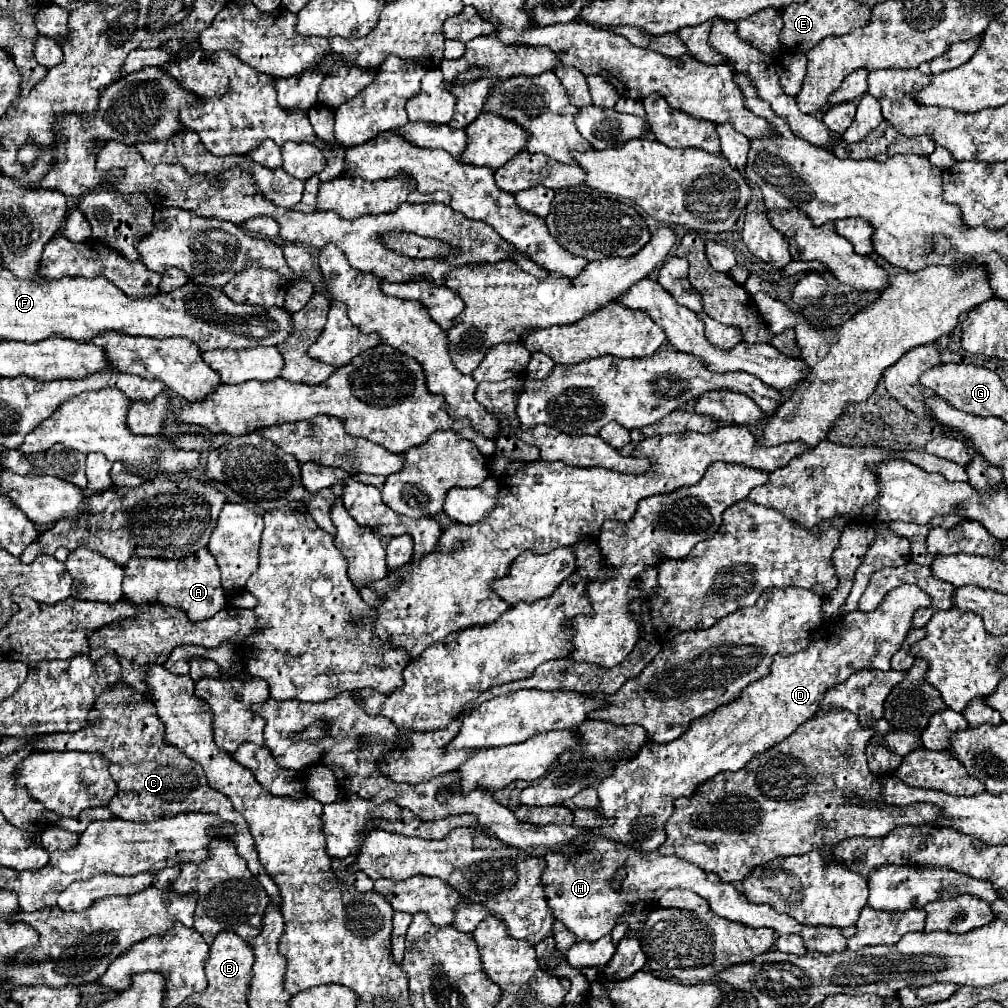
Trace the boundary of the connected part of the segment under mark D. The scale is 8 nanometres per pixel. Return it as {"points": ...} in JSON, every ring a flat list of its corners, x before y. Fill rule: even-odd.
{"points":[[905,584,895,588,895,592,889,592,889,596,883,600,881,608,873,610,873,612,849,612,847,614,847,628,841,624,841,632,833,634,833,638,823,638,817,642,811,642,807,648,803,648,797,654,791,656,773,656,773,664,771,664,771,672,767,676,763,676,761,680,757,680,755,684,749,684,741,696,721,708,715,708,711,714,703,716,701,720,695,720,689,730,679,736,673,742,665,742,665,744,657,744,657,742,647,742,641,752,627,762,617,764,617,772,613,772,613,776,609,776,609,780,603,780,597,786,599,792,599,812,605,818,611,818,613,824,611,828,599,828,601,834,609,836,611,840,623,842,639,852,653,852,657,850,663,842,665,842,665,822,667,818,673,814,673,802,681,796,689,798,693,796,693,788,697,788,697,784,713,778,719,772,725,770,741,770,745,768,747,762,751,762,757,754,769,750,773,744,783,742,789,734,793,734,803,722,811,720,817,710,823,704,825,692,829,688,835,688,837,684,845,682,853,672,859,670,889,670,889,660,891,656,903,646,905,636,911,628,911,618,913,612,921,606,929,604,929,598,925,596,925,592,921,592,921,588]]}

